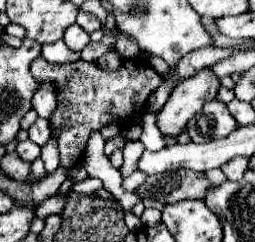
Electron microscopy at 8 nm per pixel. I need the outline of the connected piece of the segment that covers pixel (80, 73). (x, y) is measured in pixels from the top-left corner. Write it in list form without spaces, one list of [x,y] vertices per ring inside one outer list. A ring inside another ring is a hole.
[[[38,57],[30,65],[30,73],[38,83],[52,83],[58,95],[58,107],[50,115],[50,129],[58,141],[60,167],[72,167],[72,163],[82,161],[82,153],[94,131],[114,123],[122,129],[130,127],[148,103],[148,97],[160,87],[162,75],[158,75],[150,63],[142,57],[124,59],[114,71],[102,69],[96,61],[74,61],[66,65],[52,65],[44,57]]]

